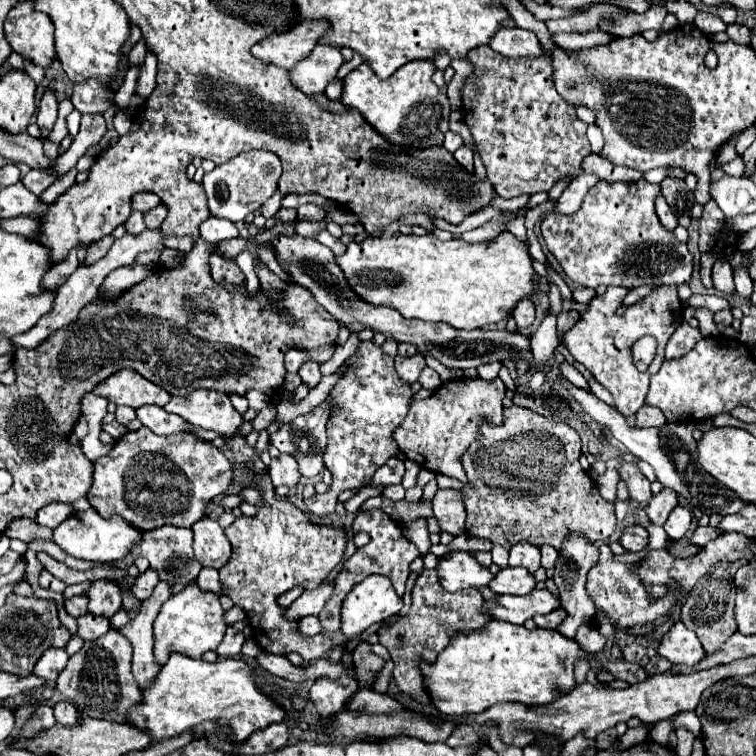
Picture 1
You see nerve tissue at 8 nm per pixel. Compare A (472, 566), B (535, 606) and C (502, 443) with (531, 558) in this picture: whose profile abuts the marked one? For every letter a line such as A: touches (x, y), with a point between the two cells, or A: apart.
A: apart
B: apart
C: touches (527, 542)

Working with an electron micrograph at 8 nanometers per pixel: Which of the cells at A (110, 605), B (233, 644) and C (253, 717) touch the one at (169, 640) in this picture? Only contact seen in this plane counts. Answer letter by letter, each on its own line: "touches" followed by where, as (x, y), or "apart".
A: apart
B: touches (222, 638)
C: touches (183, 654)

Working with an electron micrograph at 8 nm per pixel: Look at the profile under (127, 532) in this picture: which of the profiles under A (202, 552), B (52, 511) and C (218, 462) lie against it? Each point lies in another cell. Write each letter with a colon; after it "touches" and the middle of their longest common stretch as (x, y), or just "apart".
A: apart
B: touches (63, 521)
C: touches (119, 516)

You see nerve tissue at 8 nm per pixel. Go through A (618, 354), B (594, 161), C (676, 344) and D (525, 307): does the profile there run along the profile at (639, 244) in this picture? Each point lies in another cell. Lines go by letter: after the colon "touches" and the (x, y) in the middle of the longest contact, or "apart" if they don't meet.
A: touches (617, 286)
B: touches (619, 181)
C: apart
D: apart

